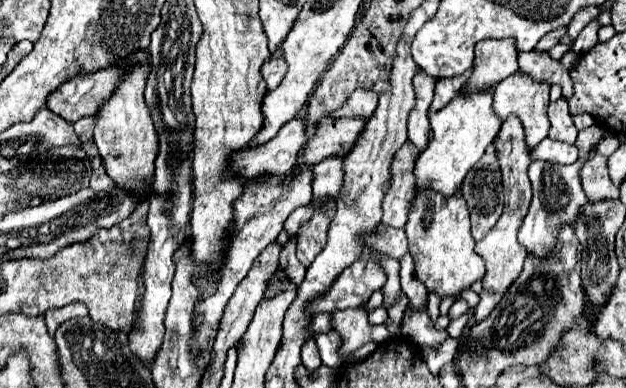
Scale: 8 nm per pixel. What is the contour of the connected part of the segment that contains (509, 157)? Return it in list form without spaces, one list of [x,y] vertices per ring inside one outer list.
[[[511,114],[497,138],[495,138],[495,148],[497,148],[497,158],[499,158],[499,164],[501,164],[501,174],[503,174],[503,186],[505,186],[505,210],[501,214],[501,218],[497,220],[497,224],[493,226],[493,230],[475,244],[475,252],[485,260],[485,266],[487,266],[487,272],[481,280],[483,284],[483,290],[479,294],[479,304],[475,306],[475,322],[481,322],[485,320],[493,308],[501,302],[503,294],[507,292],[507,288],[513,284],[513,280],[521,274],[523,270],[523,260],[527,256],[525,248],[517,242],[517,230],[527,214],[527,208],[529,208],[529,202],[531,202],[531,182],[527,178],[527,168],[531,164],[531,158],[529,158],[529,148],[525,144],[525,132],[523,132],[523,124],[521,120]]]

